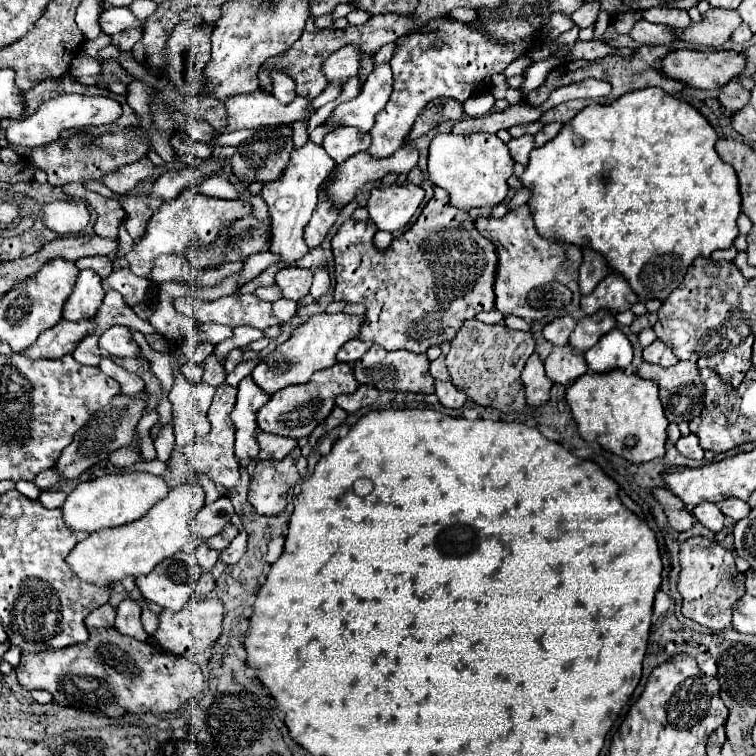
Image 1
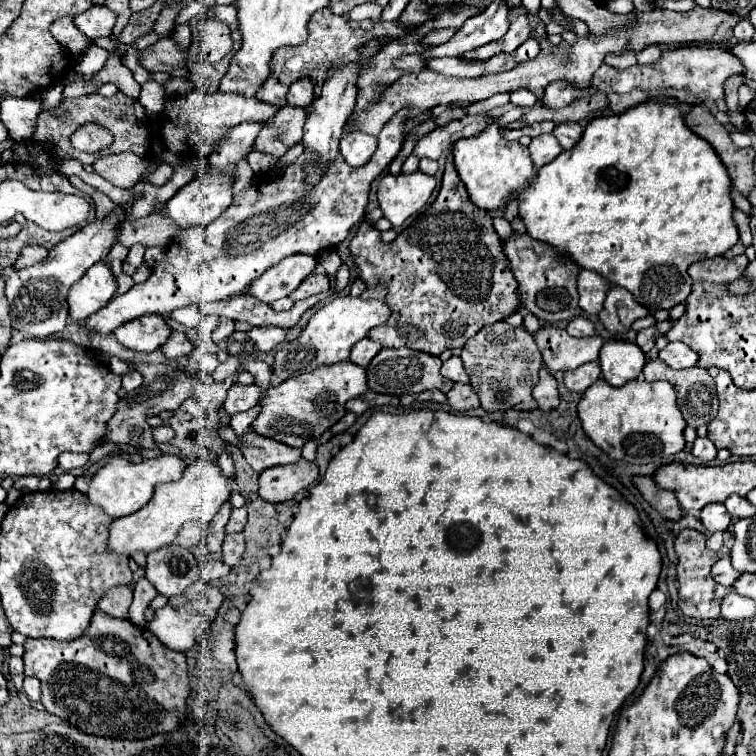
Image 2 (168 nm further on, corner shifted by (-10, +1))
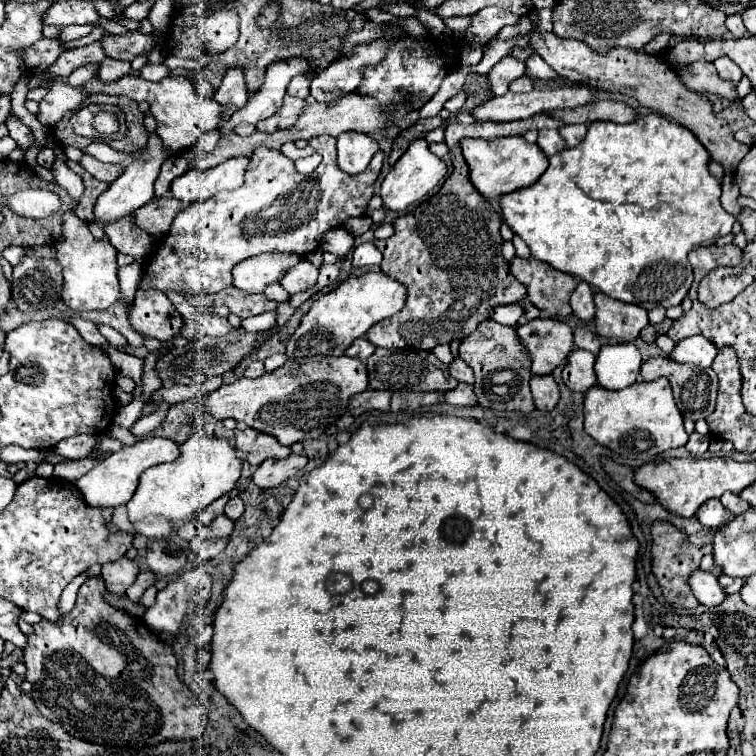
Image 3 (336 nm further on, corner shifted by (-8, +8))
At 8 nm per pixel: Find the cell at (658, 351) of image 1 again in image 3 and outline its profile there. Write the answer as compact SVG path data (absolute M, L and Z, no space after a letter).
M693 336L693 338L685 338L681 340L671 358L673 360L679 360L679 362L691 362L691 364L697 364L701 368L709 368L717 356L717 346L707 340L705 336Z

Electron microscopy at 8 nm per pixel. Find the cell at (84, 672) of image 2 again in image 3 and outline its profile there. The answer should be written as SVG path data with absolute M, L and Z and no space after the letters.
M87 578L85 584L79 588L77 594L77 602L75 608L65 614L59 622L51 622L51 620L41 620L37 624L33 624L33 632L27 636L27 648L23 650L23 662L27 666L25 678L33 684L33 690L29 692L33 702L37 704L39 712L53 722L59 722L61 728L65 728L65 732L69 732L71 736L77 736L79 740L89 740L91 744L107 744L107 746L129 746L129 748L145 748L145 746L157 746L161 744L161 740L199 740L205 732L207 726L207 714L203 710L203 706L199 704L197 696L177 678L177 660L173 656L171 646L163 644L147 626L141 618L133 618L129 614L121 614L119 610L111 608L105 600L103 600L103 592L105 592L105 582L103 578Z

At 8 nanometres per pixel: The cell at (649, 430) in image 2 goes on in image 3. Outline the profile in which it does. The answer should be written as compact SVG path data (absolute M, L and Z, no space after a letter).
M665 378L653 382L637 382L623 390L605 390L593 386L585 394L585 432L599 444L623 458L639 458L649 462L655 454L679 448L687 442L683 416L673 400L671 384Z

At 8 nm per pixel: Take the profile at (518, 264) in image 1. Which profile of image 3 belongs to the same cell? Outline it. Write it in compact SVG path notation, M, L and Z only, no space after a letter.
M515 258L511 262L513 276L525 284L529 300L543 312L557 314L557 316L569 316L569 296L577 288L579 280L575 276L565 276L565 272L559 272L551 268L549 264L529 258Z

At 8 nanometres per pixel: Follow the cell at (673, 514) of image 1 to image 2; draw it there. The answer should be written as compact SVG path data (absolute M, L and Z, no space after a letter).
M635 477L635 485L641 491L641 495L667 519L681 521L683 509L679 507L679 499L675 491L667 491L657 487L657 483L651 477Z

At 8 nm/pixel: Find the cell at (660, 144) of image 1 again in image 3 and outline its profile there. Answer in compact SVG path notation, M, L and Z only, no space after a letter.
M657 114L639 116L631 124L593 122L589 126L585 140L579 146L575 146L571 150L561 150L559 154L549 158L549 168L543 172L543 176L535 184L501 196L501 218L531 248L533 258L547 262L549 266L553 266L559 272L577 276L579 280L587 282L591 288L597 288L599 292L603 292L615 300L637 304L645 310L653 310L655 306L663 306L663 308L679 306L683 302L683 298L687 296L691 282L693 282L693 272L691 272L691 264L687 262L687 254L693 248L715 244L717 238L731 232L731 226L735 222L735 218L729 212L725 212L719 202L721 180L715 180L715 176L709 174L707 164L709 164L709 152L699 144L699 140L685 126L675 124L663 116L657 116Z

